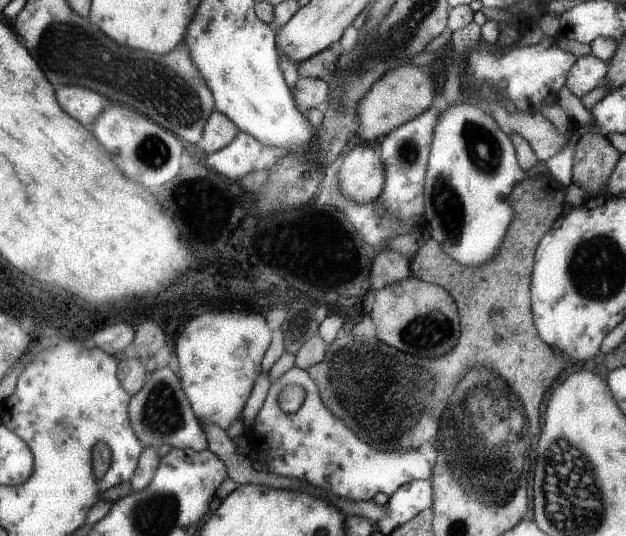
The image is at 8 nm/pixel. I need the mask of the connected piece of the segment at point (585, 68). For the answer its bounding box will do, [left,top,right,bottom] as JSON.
[566,53,609,100]

